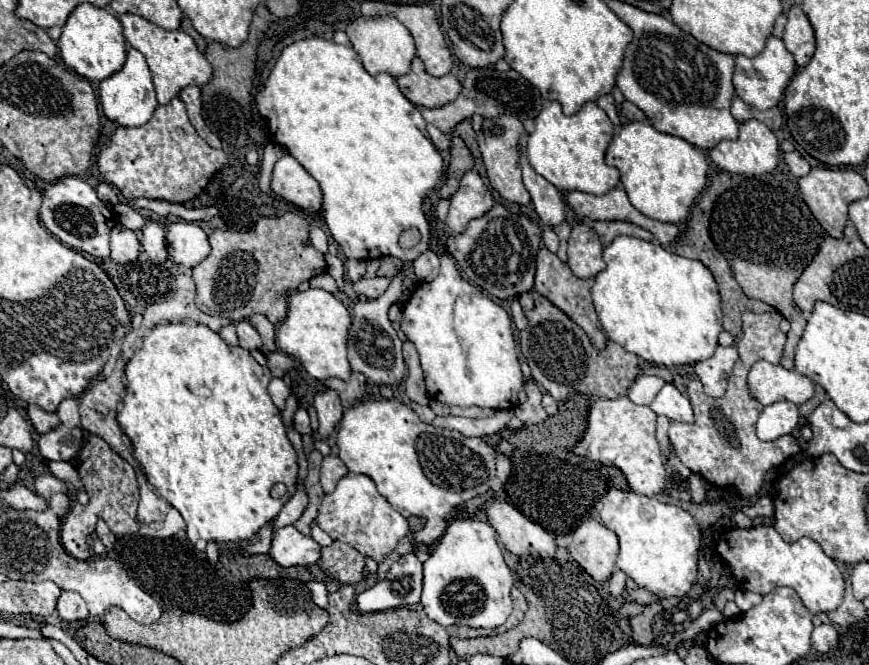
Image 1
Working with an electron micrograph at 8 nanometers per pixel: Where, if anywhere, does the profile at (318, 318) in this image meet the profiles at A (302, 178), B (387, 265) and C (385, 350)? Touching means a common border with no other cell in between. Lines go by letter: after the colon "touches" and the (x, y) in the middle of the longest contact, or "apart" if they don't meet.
A: apart
B: apart
C: touches (347, 340)

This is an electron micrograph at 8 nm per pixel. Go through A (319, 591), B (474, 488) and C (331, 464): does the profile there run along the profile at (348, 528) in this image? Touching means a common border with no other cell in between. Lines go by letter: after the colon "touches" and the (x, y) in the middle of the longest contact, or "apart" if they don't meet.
A: apart
B: touches (380, 493)
C: touches (336, 483)

